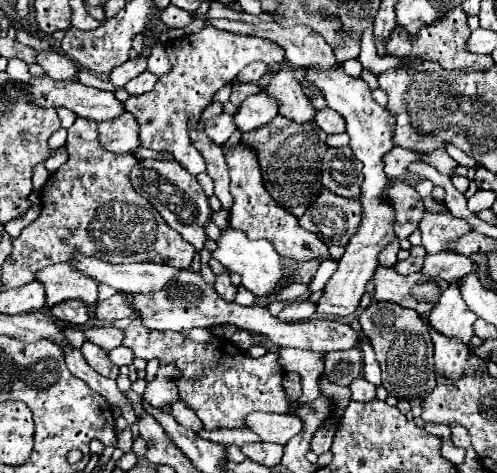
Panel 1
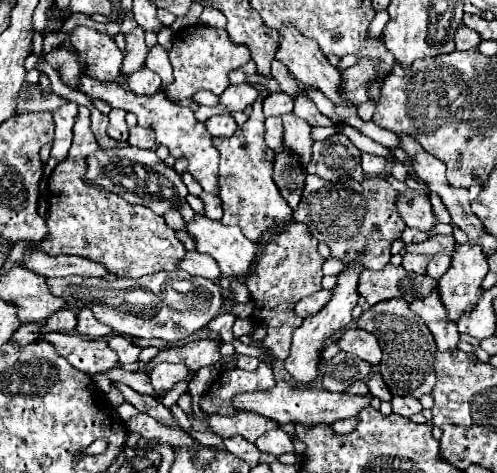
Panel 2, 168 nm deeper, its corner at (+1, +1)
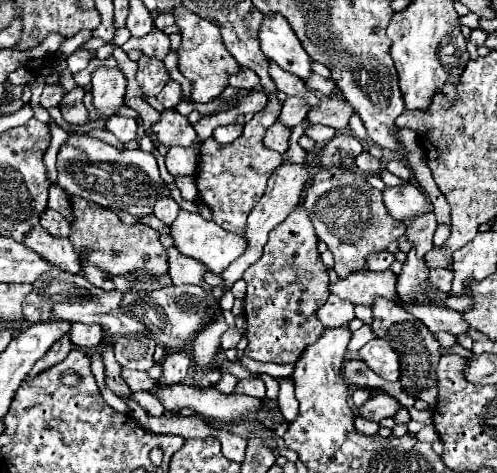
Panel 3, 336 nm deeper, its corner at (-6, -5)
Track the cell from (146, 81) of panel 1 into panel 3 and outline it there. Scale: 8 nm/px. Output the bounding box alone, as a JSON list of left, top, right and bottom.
[157,80,181,108]

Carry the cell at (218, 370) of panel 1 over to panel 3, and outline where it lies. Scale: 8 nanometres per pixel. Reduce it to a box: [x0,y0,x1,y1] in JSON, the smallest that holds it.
[235,378,265,398]

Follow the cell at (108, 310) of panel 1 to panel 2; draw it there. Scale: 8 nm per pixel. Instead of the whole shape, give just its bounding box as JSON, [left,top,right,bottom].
[76,308,112,338]

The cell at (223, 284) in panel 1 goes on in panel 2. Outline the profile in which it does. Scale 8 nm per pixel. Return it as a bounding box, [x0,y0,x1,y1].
[178,252,222,282]

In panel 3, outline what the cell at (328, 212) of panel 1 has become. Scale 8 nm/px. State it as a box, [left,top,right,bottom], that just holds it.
[303,168,405,278]

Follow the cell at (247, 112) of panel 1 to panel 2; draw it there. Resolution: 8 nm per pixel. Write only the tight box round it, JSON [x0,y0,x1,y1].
[264,92,292,116]

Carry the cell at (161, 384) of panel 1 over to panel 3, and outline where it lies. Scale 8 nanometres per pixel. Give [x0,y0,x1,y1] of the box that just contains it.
[163,350,191,384]

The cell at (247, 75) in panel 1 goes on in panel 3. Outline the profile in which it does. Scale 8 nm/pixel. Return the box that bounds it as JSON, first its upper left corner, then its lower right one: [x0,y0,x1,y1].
[229,68,259,90]

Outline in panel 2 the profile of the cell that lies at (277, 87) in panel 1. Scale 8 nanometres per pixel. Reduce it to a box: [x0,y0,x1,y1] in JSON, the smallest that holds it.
[282,112,314,166]

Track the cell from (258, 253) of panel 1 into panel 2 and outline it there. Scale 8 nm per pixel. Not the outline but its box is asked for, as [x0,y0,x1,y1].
[188,214,258,278]

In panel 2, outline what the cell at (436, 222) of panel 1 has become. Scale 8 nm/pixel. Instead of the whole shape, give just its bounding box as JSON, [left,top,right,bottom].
[398,190,438,234]

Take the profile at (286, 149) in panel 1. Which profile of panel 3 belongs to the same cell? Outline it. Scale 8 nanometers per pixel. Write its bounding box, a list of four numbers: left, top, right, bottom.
[263,122,291,154]

